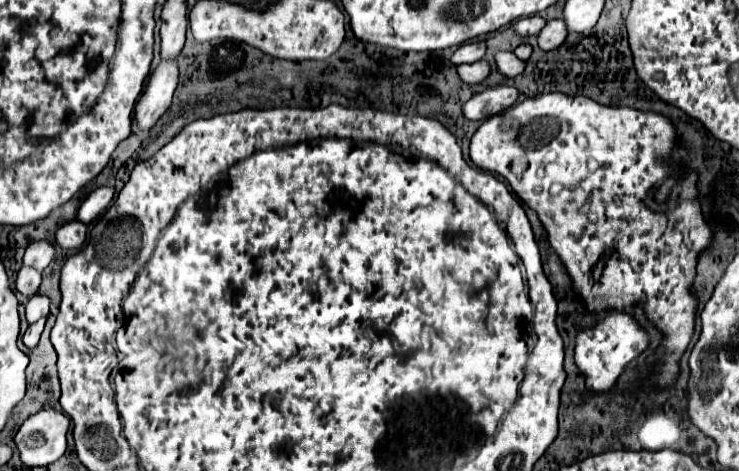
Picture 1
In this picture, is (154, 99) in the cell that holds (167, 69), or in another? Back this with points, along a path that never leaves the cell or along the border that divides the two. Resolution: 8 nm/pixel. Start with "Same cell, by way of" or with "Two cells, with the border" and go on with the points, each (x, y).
Same cell, by way of (160, 84)

